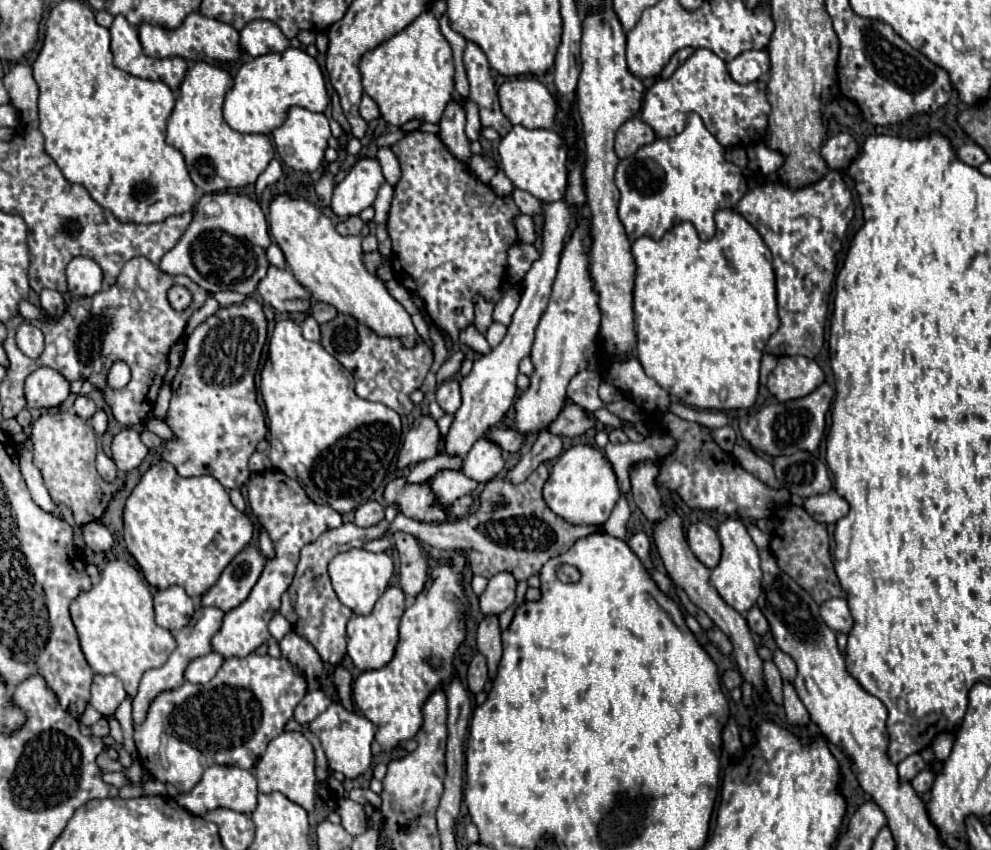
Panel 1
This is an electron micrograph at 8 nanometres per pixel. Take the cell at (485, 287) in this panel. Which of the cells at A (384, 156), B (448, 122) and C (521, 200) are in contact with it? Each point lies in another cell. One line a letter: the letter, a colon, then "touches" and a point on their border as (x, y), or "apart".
A: touches (398, 163)
B: touches (450, 151)
C: touches (516, 203)

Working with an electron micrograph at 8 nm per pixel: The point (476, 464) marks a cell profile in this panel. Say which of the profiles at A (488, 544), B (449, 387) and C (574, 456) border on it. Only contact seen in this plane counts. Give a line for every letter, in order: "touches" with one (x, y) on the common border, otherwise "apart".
A: touches (493, 477)
B: apart
C: apart

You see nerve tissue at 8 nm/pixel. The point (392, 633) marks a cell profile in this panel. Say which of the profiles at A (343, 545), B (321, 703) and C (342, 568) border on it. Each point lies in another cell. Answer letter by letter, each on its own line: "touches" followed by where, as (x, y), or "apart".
A: touches (345, 635)
B: apart
C: touches (374, 604)

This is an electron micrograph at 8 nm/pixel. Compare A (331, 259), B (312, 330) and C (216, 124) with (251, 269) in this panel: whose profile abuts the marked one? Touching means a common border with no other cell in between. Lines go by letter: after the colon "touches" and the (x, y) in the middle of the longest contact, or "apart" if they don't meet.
A: touches (268, 229)
B: apart
C: touches (220, 192)

